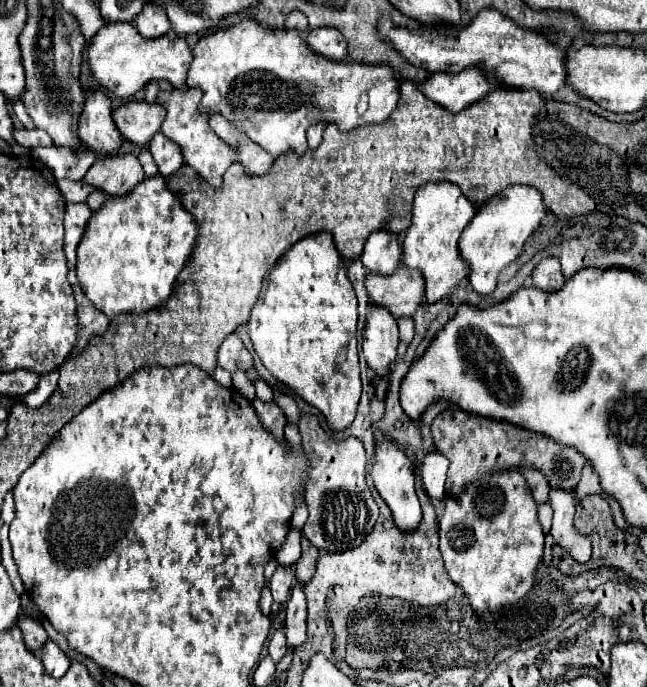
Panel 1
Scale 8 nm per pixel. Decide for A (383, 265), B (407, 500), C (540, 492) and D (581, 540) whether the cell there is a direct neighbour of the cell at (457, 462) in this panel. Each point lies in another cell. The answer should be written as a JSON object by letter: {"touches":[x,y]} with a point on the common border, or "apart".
{"A":"apart","B":"apart","C":{"touches":[541,470]},"D":{"touches":[562,488]}}

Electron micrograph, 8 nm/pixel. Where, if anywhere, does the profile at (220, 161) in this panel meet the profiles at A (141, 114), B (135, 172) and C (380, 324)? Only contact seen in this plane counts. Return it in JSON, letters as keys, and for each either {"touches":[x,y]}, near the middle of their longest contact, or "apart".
{"A":{"touches":[164,116]},"B":"apart","C":"apart"}

